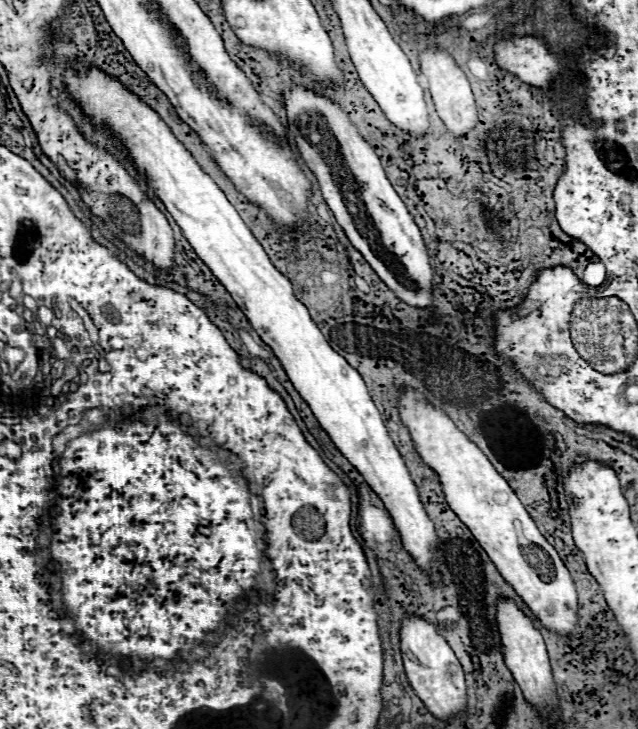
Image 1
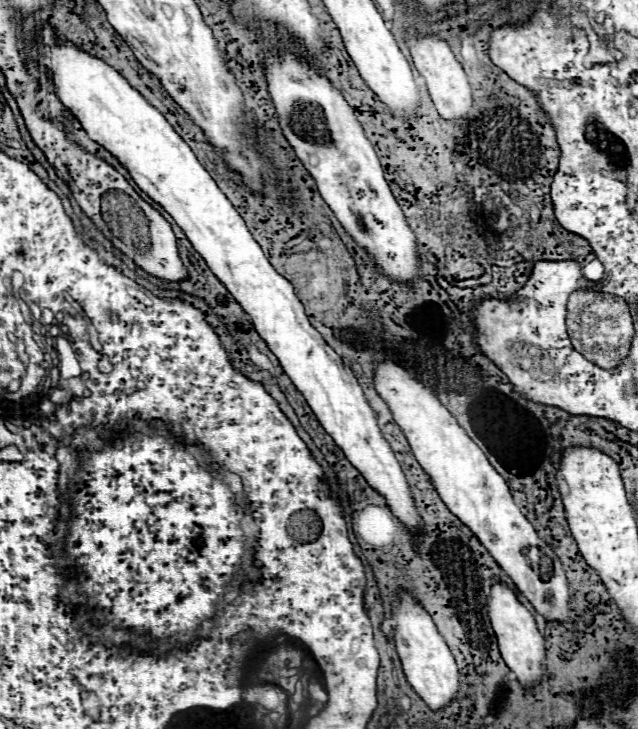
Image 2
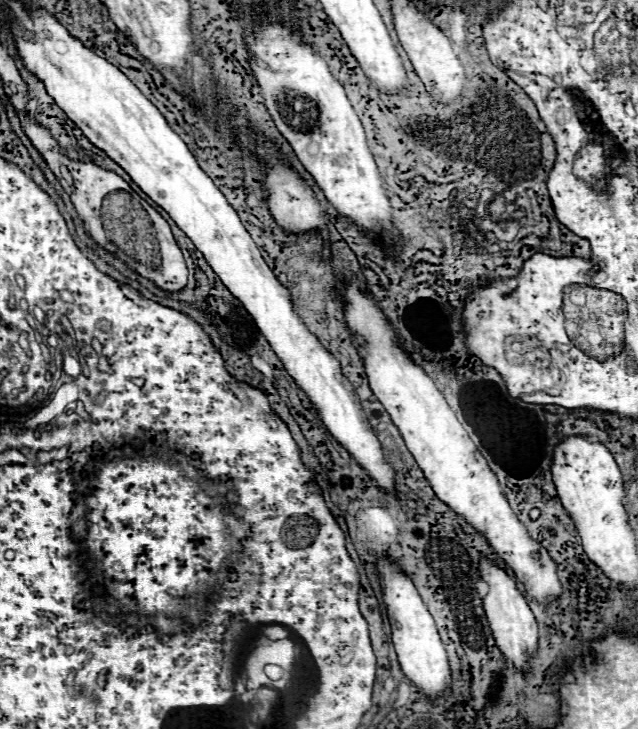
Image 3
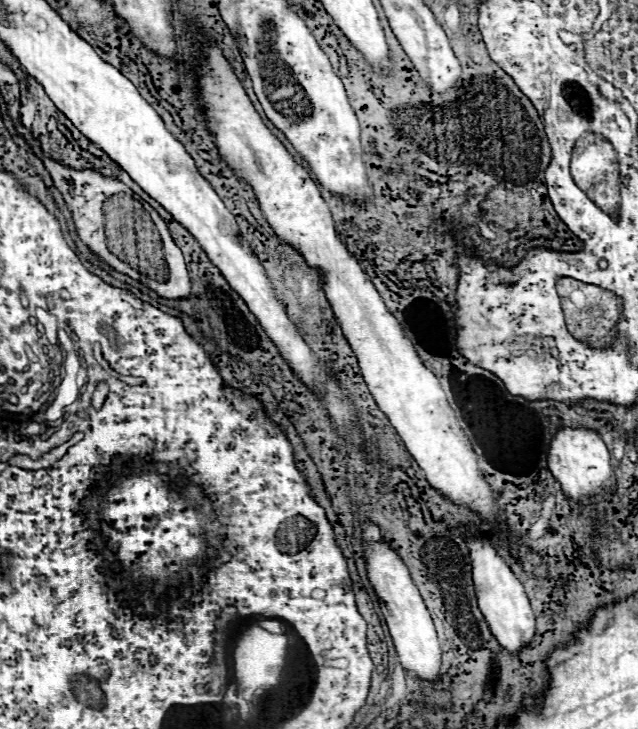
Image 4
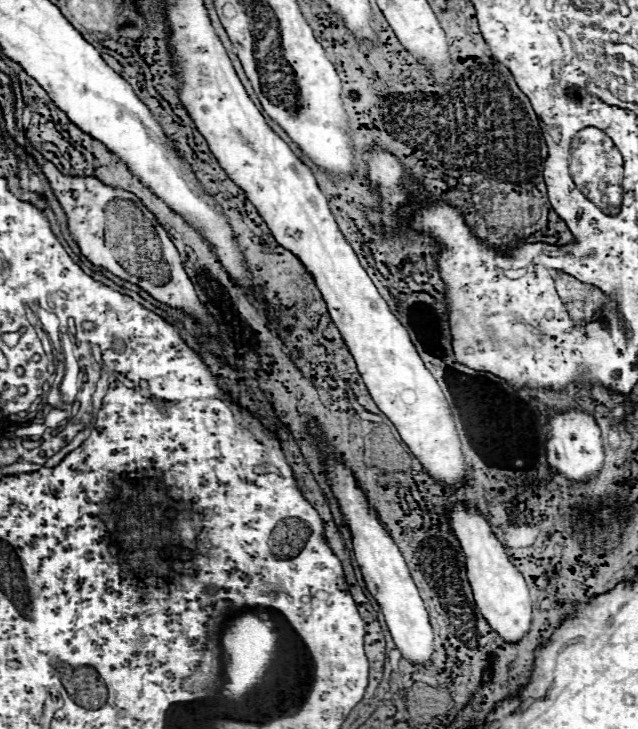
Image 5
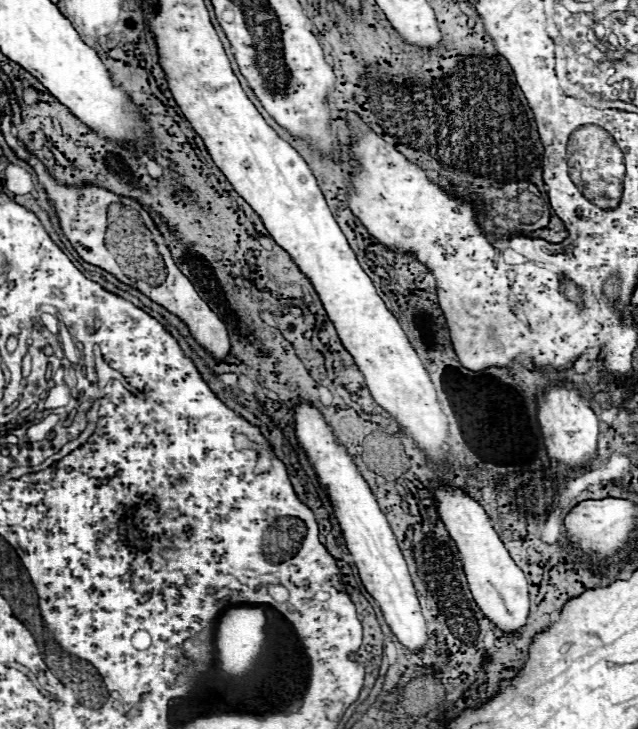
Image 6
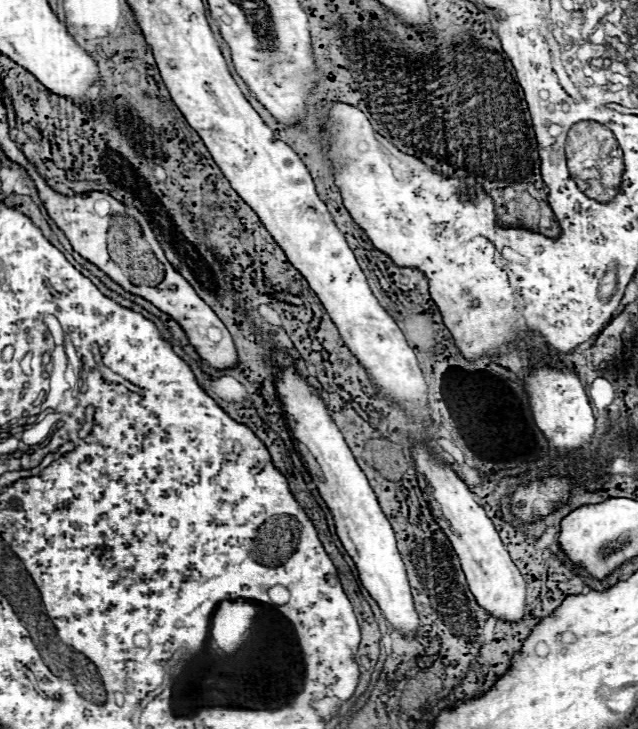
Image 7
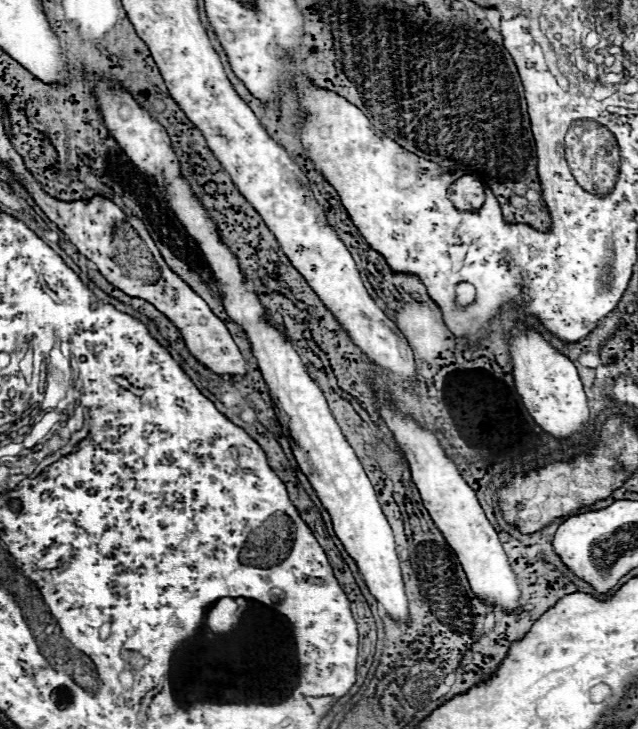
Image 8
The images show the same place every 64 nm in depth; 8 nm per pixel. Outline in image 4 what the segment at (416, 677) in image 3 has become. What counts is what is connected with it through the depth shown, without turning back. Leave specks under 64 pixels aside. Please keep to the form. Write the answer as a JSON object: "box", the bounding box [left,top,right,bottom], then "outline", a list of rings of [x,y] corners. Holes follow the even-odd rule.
{"box":[364,524,442,680],"outline":[[[364,524],[364,558],[366,558],[366,570],[368,580],[374,586],[380,602],[384,604],[382,614],[386,616],[386,624],[390,628],[390,636],[394,640],[400,664],[404,670],[408,670],[412,676],[420,680],[440,680],[440,664],[442,664],[442,648],[434,630],[434,622],[430,618],[430,612],[426,610],[422,596],[418,594],[418,588],[414,586],[408,568],[404,562],[396,556],[396,552],[382,540],[380,530],[372,524]]]}

